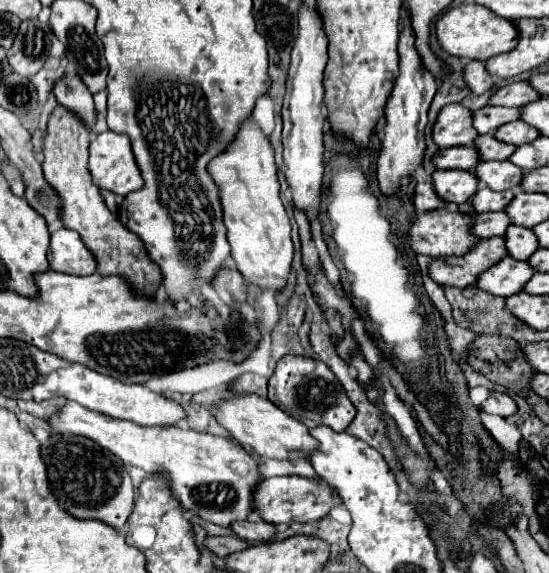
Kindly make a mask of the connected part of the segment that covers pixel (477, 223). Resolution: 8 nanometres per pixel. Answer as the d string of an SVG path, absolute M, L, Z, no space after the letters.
M486 212L480 216L474 216L470 234L476 238L492 238L492 236L504 236L504 228L508 228L508 216L502 212Z

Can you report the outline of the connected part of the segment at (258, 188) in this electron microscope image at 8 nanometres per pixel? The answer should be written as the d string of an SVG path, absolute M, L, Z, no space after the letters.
M246 118L228 148L212 158L206 170L220 192L222 220L236 268L248 282L260 288L282 290L288 280L294 248L290 238L290 218L280 200L280 184L270 140L252 118Z

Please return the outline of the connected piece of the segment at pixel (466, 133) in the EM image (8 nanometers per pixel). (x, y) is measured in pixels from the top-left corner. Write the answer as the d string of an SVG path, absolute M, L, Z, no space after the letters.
M448 104L440 110L432 126L432 140L440 148L466 146L478 136L472 128L472 112L462 104Z

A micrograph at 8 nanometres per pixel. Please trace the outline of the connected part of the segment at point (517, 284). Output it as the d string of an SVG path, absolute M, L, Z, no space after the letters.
M502 258L494 266L490 266L486 272L482 272L476 280L476 286L484 292L490 292L494 296L512 296L522 290L522 284L532 278L532 268L528 268L528 262L518 262L512 258Z

